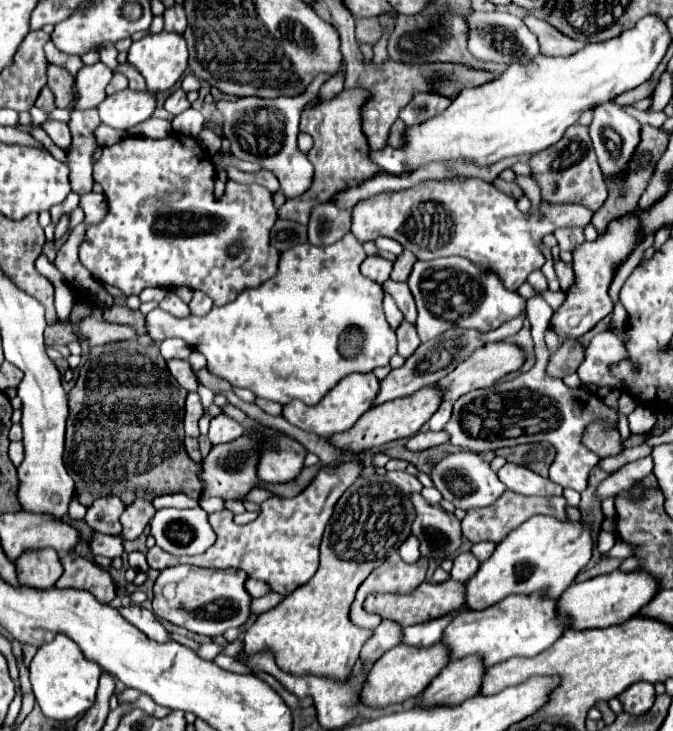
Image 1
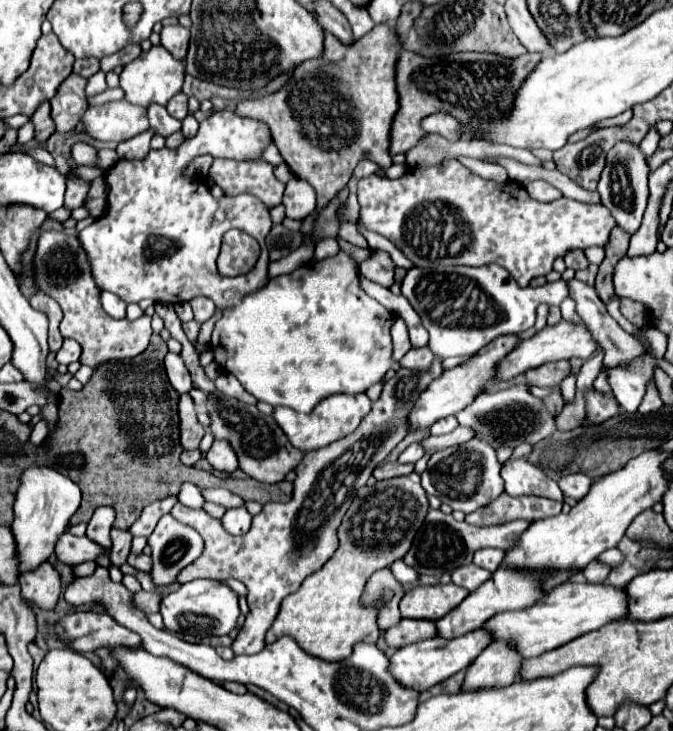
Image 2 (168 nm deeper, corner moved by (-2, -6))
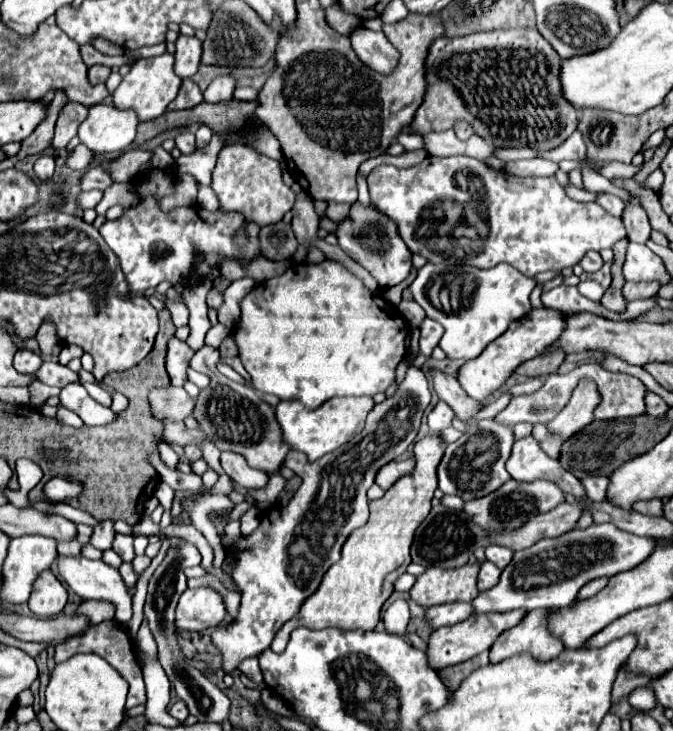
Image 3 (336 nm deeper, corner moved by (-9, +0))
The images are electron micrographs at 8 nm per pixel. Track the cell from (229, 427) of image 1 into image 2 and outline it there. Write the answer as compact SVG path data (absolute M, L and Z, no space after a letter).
M215 441L213 443L213 447L207 453L207 461L211 463L213 469L223 471L227 475L231 475L239 467L233 449L229 449L229 445L225 445L225 441Z

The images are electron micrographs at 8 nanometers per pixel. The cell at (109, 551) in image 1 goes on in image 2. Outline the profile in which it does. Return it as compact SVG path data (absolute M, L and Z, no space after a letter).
M65 531L55 545L55 555L59 561L67 565L79 565L83 561L95 561L97 555L105 553L107 549L93 543L89 537L75 537L69 531Z

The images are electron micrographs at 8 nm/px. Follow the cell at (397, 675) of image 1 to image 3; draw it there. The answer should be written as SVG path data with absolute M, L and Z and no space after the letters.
M516 609L516 611L508 611L508 613L500 613L500 615L470 615L466 621L432 631L432 635L428 639L428 651L426 651L428 667L432 667L434 671L440 671L440 669L464 663L464 661L480 655L482 651L488 651L500 633L504 633L506 629L520 623L524 613L526 611Z

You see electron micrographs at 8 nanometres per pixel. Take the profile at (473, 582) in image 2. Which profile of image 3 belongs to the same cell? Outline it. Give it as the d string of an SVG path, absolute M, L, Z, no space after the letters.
M482 561L480 563L480 571L478 571L478 591L486 591L490 587L494 587L500 579L500 569L494 567L494 563Z

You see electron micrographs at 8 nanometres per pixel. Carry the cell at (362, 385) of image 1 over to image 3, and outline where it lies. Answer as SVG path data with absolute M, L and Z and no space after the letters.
M332 397L318 409L306 409L302 401L293 399L278 403L276 419L282 427L284 441L292 449L306 453L310 461L316 461L322 455L348 443L354 435L358 435L360 429L364 427L366 415L372 409L372 405L374 405L372 397Z

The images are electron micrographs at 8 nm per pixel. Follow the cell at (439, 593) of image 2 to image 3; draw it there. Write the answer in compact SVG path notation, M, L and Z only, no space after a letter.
M478 563L462 565L458 569L426 569L410 589L412 601L422 607L454 603L454 601L472 601L478 595L476 587Z

